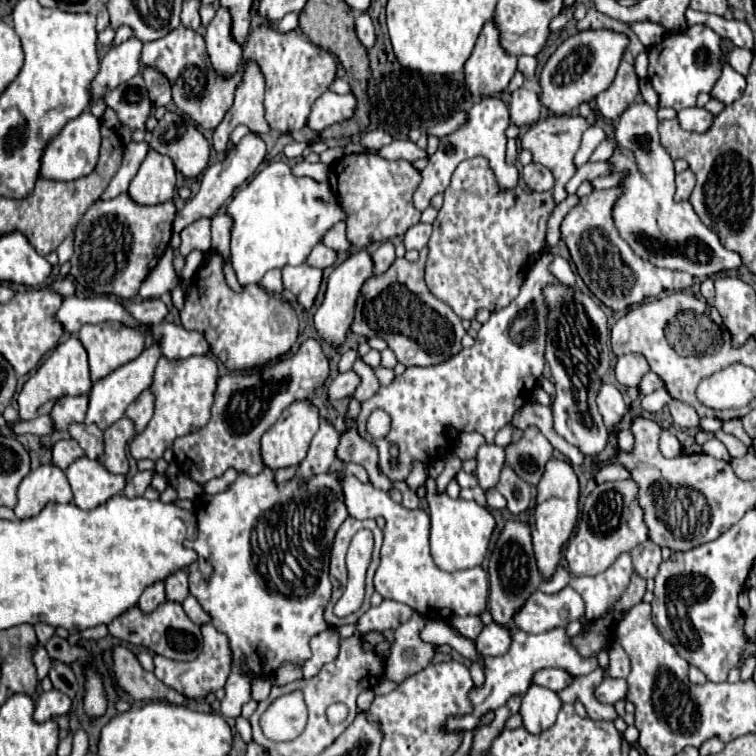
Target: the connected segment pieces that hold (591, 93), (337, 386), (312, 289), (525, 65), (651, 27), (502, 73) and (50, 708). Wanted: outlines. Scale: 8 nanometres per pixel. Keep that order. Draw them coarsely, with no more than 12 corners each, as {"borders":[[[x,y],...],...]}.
{"borders":[[[624,33],[568,37],[540,73],[542,105],[568,115],[614,81]],[[340,373],[328,387],[328,399],[354,395],[360,377]],[[306,263],[282,269],[284,289],[310,309],[322,283],[322,269]],[[518,57],[518,71],[526,79],[536,71],[536,57]],[[650,21],[634,23],[632,29],[646,47],[658,45],[664,27]],[[486,23],[464,65],[474,97],[492,97],[508,87],[516,57],[500,47]],[[52,689],[36,699],[36,723],[66,715],[70,701]]]}

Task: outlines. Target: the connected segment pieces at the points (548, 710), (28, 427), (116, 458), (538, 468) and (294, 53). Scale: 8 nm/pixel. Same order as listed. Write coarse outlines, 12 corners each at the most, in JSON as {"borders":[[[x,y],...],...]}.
{"borders":[[[532,683],[520,707],[534,735],[554,725],[562,701]],[[48,415],[30,421],[19,420],[12,430],[16,435],[50,435]],[[128,417],[104,431],[100,463],[128,473],[126,445],[136,435]],[[526,427],[506,447],[506,463],[530,485],[538,485],[554,447]],[[260,25],[244,59],[266,79],[266,121],[292,133],[336,77],[300,31]]]}

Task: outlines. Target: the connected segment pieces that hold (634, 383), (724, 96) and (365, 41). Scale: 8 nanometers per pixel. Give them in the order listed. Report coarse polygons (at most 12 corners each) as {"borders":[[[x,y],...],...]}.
{"borders":[[[640,353],[616,363],[616,379],[636,389],[650,367]],[[724,65],[712,97],[730,105],[742,95],[746,79]],[[368,13],[356,15],[354,27],[366,49],[374,45],[374,25]]]}

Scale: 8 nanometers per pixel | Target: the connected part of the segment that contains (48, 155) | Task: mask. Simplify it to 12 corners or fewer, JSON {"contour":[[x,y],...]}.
{"contour":[[100,119],[68,121],[42,157],[42,177],[72,181],[94,171]]}

